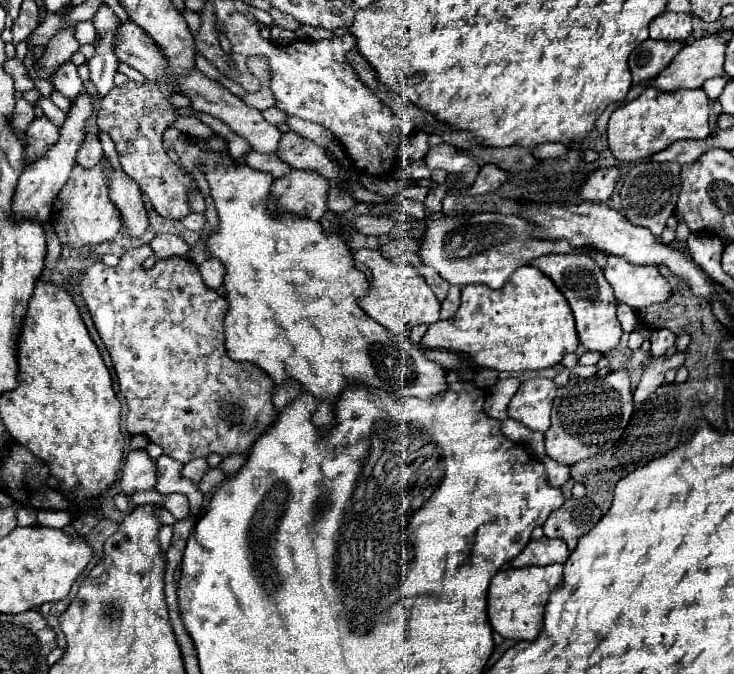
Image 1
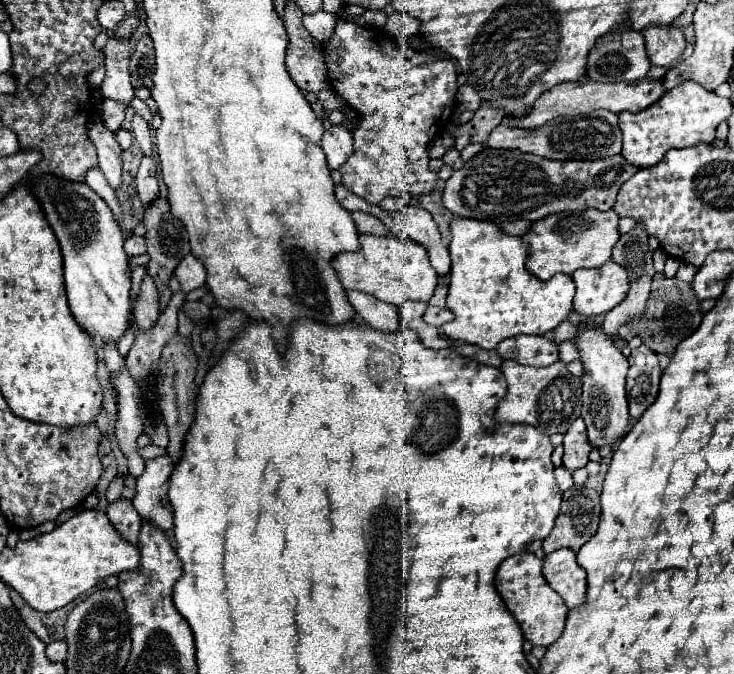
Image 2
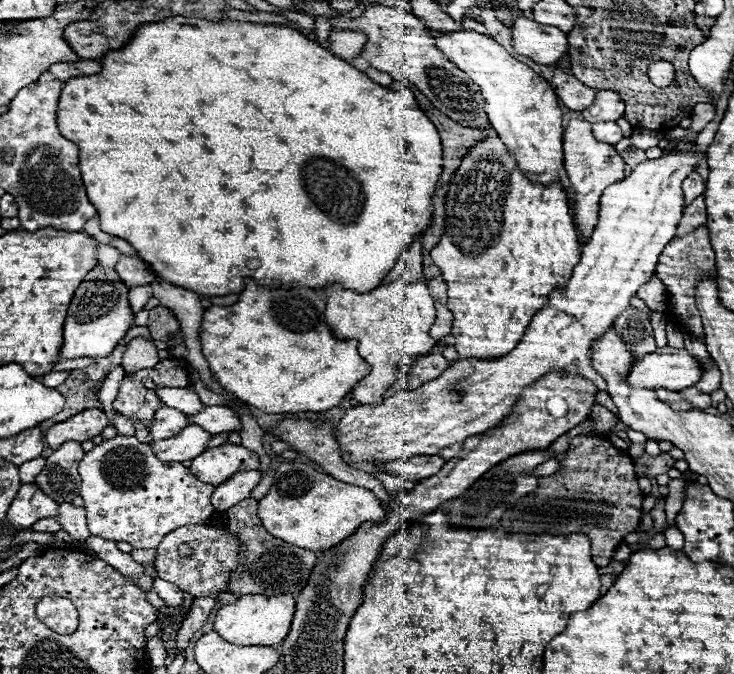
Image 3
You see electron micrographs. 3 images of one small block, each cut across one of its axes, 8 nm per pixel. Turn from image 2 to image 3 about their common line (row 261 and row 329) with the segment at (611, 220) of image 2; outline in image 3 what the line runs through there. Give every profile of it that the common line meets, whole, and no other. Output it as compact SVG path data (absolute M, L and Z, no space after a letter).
M694 146L690 152L668 152L662 158L646 160L638 164L630 176L622 182L608 186L602 194L600 202L600 218L594 228L590 240L582 246L582 258L574 266L570 280L562 288L554 288L548 296L548 304L532 318L532 324L526 328L524 338L518 346L506 356L482 360L482 358L462 358L452 362L442 376L422 384L416 390L404 390L390 398L384 398L380 404L362 404L350 408L336 428L338 444L344 452L352 456L356 462L372 462L372 460L402 460L416 454L434 456L438 450L452 446L456 442L464 442L470 436L482 434L500 420L504 420L512 406L518 402L522 390L532 386L536 380L546 376L548 372L568 372L578 374L594 382L598 390L606 390L606 382L592 366L592 342L600 340L604 332L616 322L616 318L630 306L632 296L636 296L638 288L650 282L656 272L658 256L666 248L666 244L676 236L678 222L684 210L682 198L682 182L698 164L698 148Z

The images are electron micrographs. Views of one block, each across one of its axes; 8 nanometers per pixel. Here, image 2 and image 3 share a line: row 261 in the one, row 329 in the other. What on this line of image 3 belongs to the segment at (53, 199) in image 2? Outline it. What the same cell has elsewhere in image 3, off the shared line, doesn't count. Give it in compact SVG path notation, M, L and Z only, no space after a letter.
M94 266L82 280L70 302L64 322L64 344L60 348L60 360L72 358L104 358L112 354L128 328L134 324L134 312L128 306L128 288L120 280L114 268Z

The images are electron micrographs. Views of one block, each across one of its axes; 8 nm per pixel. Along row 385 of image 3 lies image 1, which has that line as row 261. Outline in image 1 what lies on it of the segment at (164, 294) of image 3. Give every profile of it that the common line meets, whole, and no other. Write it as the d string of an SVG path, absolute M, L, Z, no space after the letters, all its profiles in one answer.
M210 258L210 260L202 262L202 264L198 266L198 270L200 270L202 280L204 280L206 286L210 286L210 288L214 288L214 290L222 286L222 278L224 278L224 266L222 266L222 262Z

